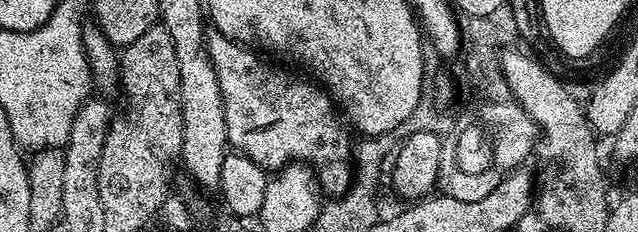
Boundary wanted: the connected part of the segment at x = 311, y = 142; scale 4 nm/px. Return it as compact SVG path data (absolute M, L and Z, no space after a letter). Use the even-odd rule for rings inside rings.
M217 31L207 36L206 50L212 59L212 67L216 67L216 79L220 79L220 95L224 99L226 139L233 152L243 153L245 157L252 159L261 169L267 171L277 171L291 163L305 163L316 170L319 186L325 192L327 189L330 195L341 195L350 188L356 177L356 153L352 145L350 149L350 141L346 138L347 126L325 89L319 87L313 80L305 81L304 78L297 77L286 69L277 69L276 66L269 65L265 61L267 58L259 55L253 48Z

